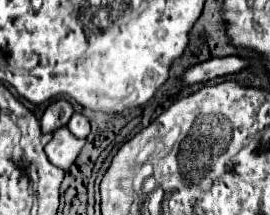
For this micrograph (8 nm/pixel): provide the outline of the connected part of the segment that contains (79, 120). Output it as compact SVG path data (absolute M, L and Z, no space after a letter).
M75 113L75 115L71 117L71 121L67 123L67 127L69 127L69 131L71 131L75 137L85 139L85 137L89 135L89 119L87 119L85 115L81 115L81 113Z

